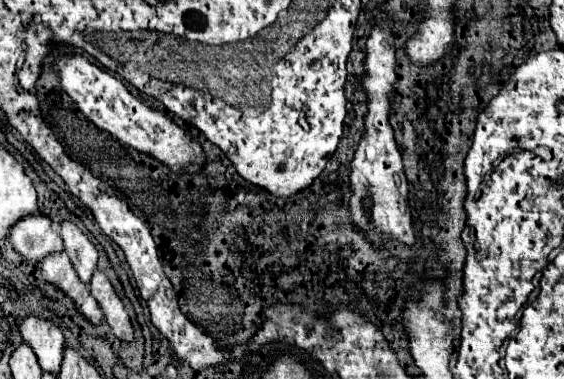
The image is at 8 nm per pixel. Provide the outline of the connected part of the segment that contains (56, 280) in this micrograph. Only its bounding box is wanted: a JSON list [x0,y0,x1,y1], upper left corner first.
[41,252,103,324]

